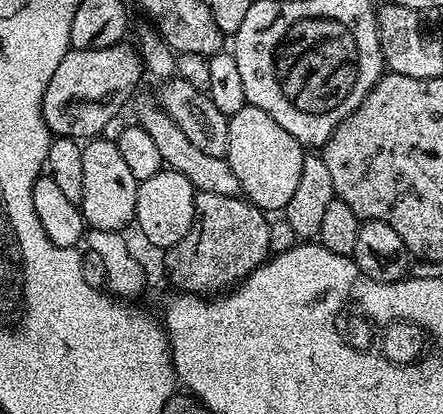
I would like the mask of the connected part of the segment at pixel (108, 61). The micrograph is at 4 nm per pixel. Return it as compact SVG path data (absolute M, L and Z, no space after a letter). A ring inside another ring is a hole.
M121 42L90 50L69 47L42 98L44 124L53 137L69 136L71 140L87 142L119 114L120 107L131 98L139 84L140 75L146 72L139 51L126 45Z

